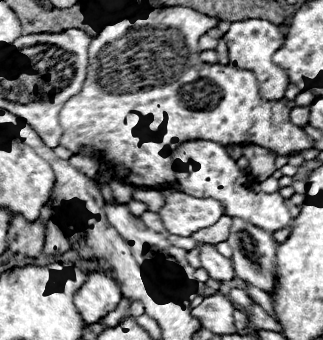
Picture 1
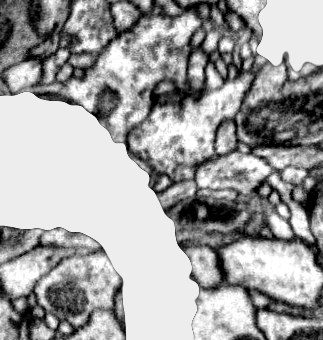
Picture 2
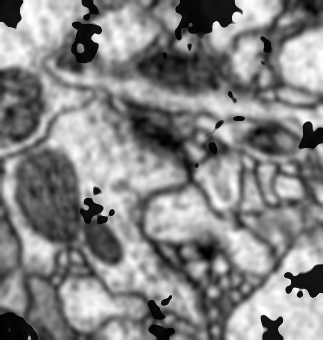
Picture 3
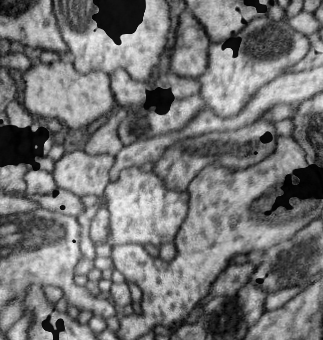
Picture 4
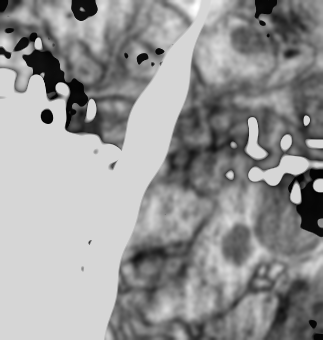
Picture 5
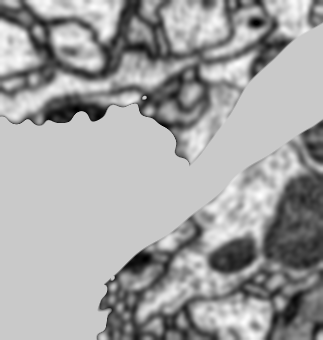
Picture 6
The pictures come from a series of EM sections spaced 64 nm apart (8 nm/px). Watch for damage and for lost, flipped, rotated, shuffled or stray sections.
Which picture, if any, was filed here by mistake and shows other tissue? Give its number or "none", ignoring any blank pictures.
none

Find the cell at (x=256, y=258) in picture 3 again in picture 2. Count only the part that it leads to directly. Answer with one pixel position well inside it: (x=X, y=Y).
(x=178, y=141)

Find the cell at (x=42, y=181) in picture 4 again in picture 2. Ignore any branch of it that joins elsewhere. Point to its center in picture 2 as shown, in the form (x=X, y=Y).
(x=293, y=175)

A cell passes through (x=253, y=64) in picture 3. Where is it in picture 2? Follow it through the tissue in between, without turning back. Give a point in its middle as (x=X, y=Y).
(x=202, y=262)

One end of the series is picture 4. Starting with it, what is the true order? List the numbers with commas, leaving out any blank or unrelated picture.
4, 2, 5, 6, 1, 3

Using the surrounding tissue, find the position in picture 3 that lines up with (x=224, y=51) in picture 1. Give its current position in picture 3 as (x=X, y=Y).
(x=78, y=272)

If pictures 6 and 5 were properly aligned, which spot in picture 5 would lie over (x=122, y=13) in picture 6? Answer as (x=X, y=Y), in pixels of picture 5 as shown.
(x=109, y=30)

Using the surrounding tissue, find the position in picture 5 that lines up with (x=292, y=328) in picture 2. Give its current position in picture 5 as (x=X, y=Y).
(x=14, y=14)

